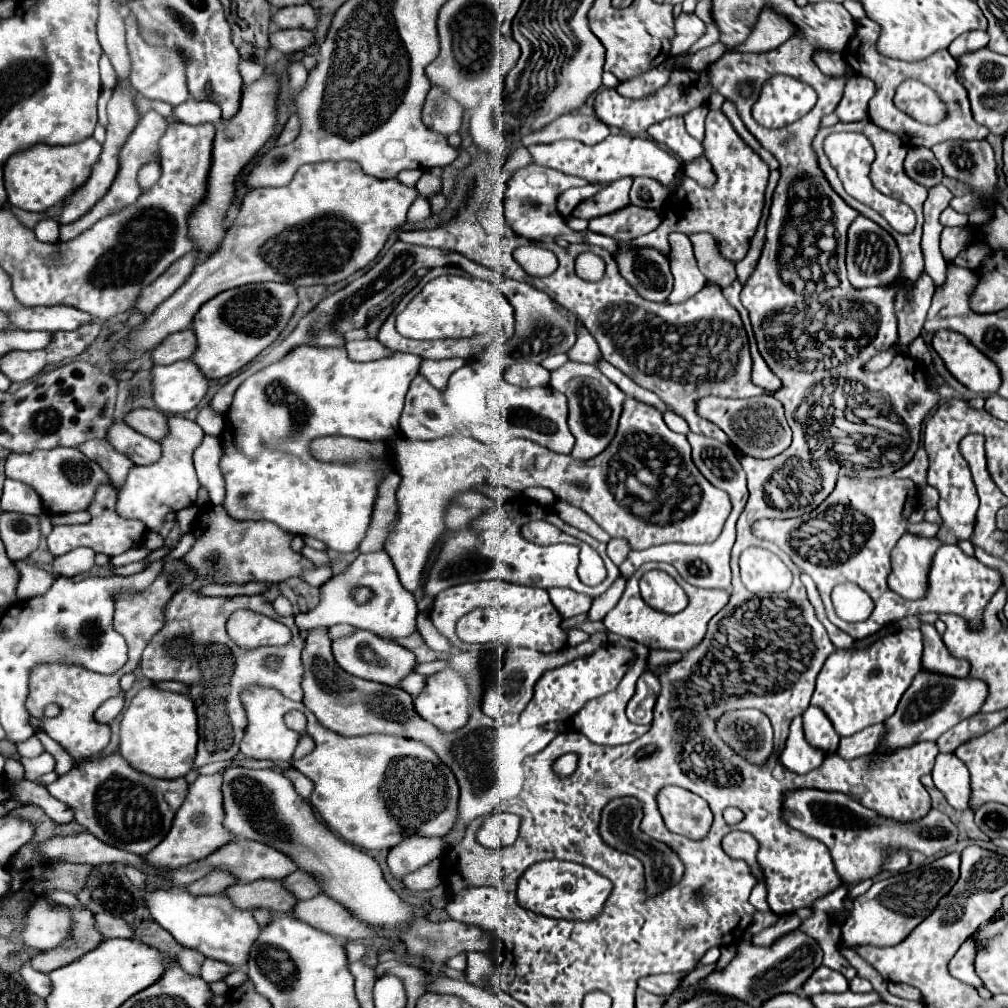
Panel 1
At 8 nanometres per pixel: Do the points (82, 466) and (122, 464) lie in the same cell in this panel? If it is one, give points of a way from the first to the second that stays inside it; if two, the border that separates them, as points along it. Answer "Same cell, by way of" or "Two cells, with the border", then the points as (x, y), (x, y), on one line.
Two cells, with the border (78, 447), (87, 458), (94, 460), (101, 466), (109, 475), (111, 484)

